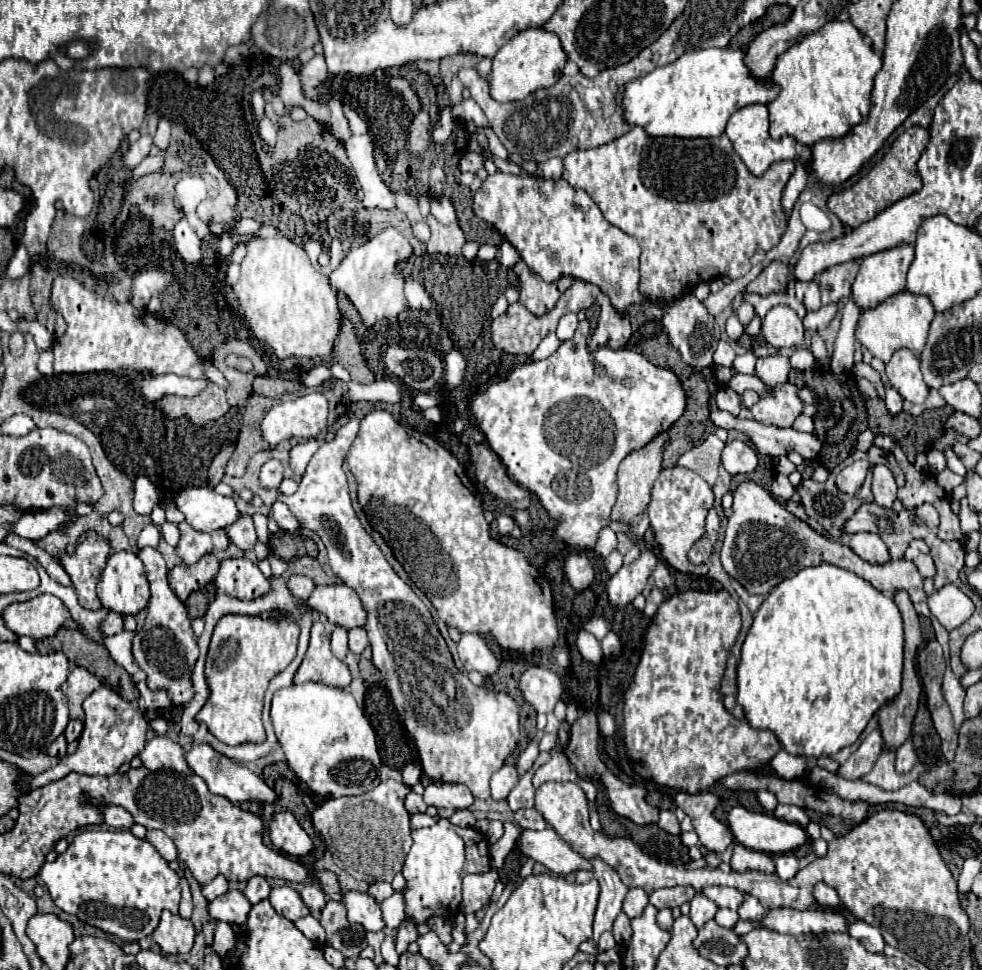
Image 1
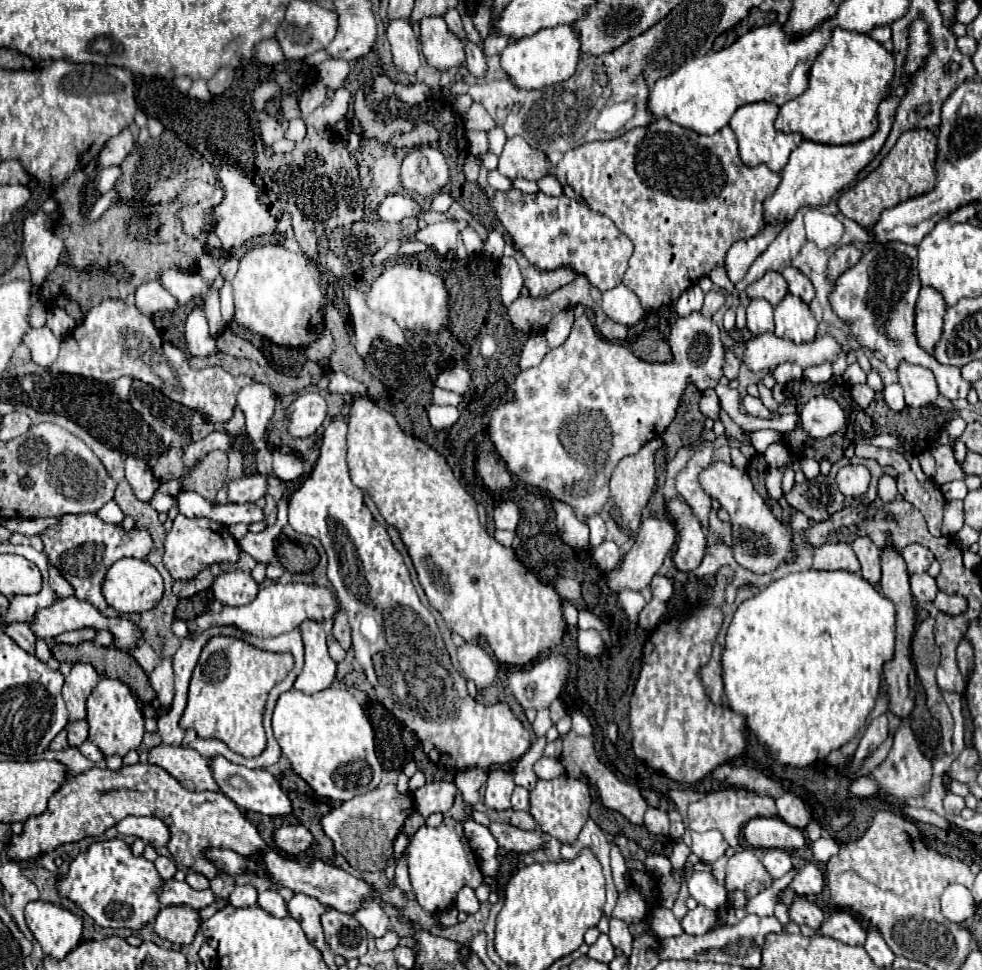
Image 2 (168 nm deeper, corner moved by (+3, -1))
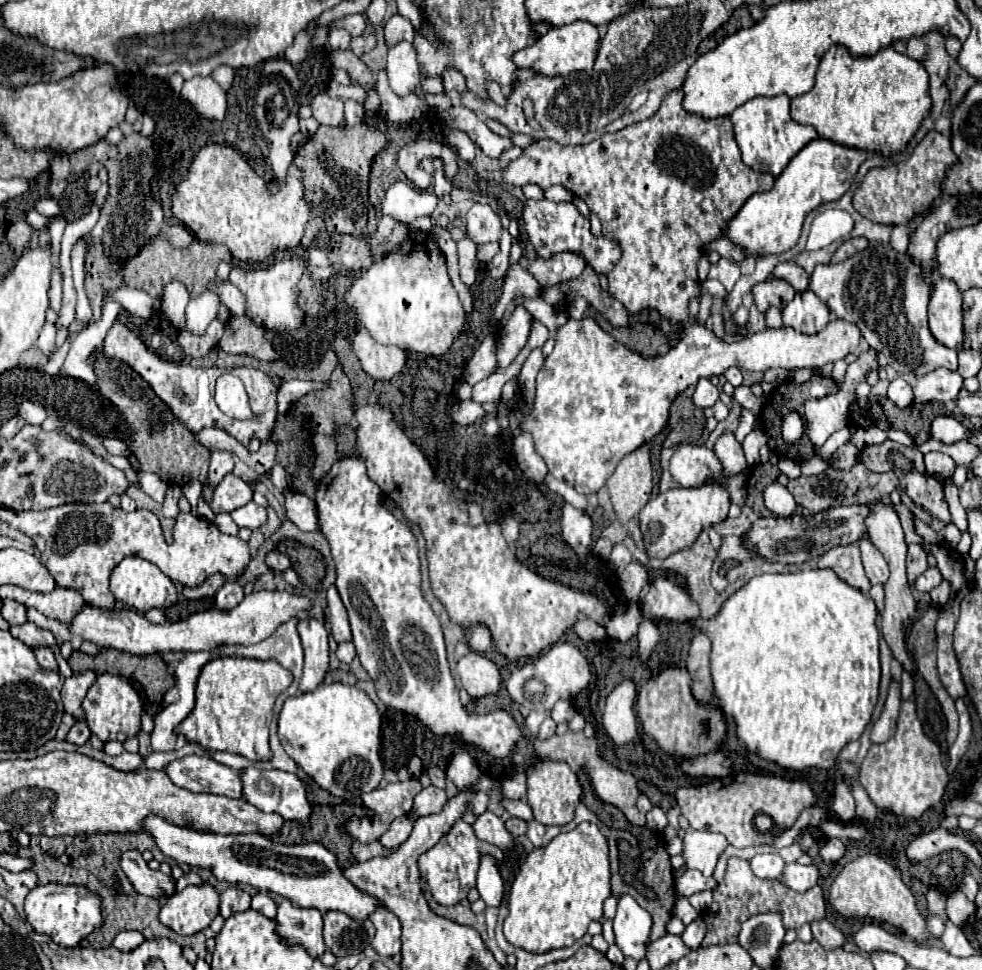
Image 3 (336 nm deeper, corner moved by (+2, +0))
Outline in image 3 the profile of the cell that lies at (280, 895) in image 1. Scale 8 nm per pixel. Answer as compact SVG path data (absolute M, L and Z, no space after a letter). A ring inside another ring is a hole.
M257 892L251 900L251 908L259 910L267 918L275 918L275 914L277 914L277 904L273 902L273 898L267 892Z

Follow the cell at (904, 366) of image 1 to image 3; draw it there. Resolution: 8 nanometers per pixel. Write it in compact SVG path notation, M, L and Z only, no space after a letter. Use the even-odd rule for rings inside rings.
M937 368L931 370L929 374L923 374L917 378L917 384L913 386L915 402L925 404L925 402L949 402L955 400L959 390L963 386L963 378L957 372Z

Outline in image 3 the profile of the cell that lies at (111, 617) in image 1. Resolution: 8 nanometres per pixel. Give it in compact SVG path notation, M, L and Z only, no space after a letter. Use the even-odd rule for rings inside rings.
M25 622L21 626L11 626L9 632L13 634L13 638L19 638L29 648L35 648L35 646L41 646L41 644L53 648L57 644L57 638L55 638L53 632L43 630L43 628L35 626L33 622Z

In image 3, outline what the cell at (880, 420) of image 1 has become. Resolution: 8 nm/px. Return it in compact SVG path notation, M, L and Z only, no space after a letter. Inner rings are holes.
M879 398L879 404L883 406L883 412L885 412L885 416L887 416L889 426L907 432L907 434L909 434L913 440L917 440L919 444L929 438L931 422L933 422L937 416L945 414L945 408L943 408L941 402L927 404L927 406L911 404L911 406L907 406L907 408L897 408L889 398Z

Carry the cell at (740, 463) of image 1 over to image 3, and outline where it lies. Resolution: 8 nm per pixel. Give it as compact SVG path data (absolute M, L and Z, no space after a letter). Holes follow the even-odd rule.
M741 410L741 420L739 420L739 430L735 434L737 442L743 442L745 436L749 434L749 430L753 430L753 422L755 422L755 416L749 412L749 410Z

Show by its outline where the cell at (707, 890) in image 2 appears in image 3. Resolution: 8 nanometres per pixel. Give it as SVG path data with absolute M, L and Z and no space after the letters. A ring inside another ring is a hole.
M687 870L675 884L675 890L683 896L691 896L691 894L697 894L697 892L705 892L705 890L715 890L717 888L717 882L713 876L705 878L699 870Z

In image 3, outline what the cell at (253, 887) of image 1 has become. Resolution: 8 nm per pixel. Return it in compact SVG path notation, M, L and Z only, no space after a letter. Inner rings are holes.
M233 886L233 888L227 888L227 890L221 894L221 912L219 912L219 914L221 914L223 918L229 918L229 916L235 914L235 912L249 910L249 906L251 906L251 896L249 896L245 890Z

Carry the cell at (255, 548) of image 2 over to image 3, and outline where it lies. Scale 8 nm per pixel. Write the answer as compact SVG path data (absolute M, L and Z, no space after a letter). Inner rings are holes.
M269 550L267 556L265 556L265 562L267 562L267 566L269 566L273 572L283 572L285 568L291 566L289 558L287 558L285 554L281 554L279 550Z

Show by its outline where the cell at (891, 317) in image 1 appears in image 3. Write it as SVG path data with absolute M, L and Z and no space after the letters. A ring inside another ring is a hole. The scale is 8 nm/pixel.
M939 280L931 288L931 300L927 306L929 330L937 342L947 348L959 348L963 344L961 324L961 292L951 280Z

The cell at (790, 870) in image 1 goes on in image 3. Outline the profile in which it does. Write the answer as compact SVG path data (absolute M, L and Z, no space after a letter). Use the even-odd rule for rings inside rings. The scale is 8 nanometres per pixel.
M757 854L749 864L759 878L781 878L785 868L785 860L779 854Z

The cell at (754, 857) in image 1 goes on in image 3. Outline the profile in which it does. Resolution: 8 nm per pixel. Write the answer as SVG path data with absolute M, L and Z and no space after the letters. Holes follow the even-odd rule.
M729 858L729 866L725 872L725 882L717 892L713 894L713 906L709 916L705 916L707 922L707 934L703 940L705 946L717 946L717 944L733 944L737 942L737 932L743 920L747 920L753 914L759 912L769 912L769 910L781 910L783 912L783 922L785 928L799 928L807 922L813 922L817 918L825 916L825 900L823 892L819 886L807 890L805 894L795 894L787 886L783 886L779 880L763 880L757 878L749 866L747 860L743 858Z

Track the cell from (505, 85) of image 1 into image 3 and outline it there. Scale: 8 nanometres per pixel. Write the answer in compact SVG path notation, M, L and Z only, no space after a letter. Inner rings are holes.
M573 22L565 24L561 28L551 28L545 36L537 38L535 44L517 50L513 54L513 62L517 68L527 68L533 70L535 74L553 78L553 76L567 76L571 72L585 72L593 68L595 62L595 52L599 46L599 34L597 28L589 22Z

